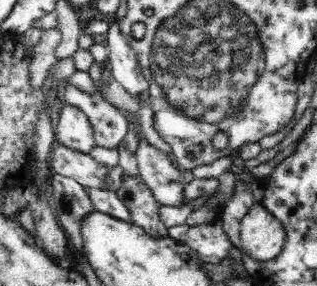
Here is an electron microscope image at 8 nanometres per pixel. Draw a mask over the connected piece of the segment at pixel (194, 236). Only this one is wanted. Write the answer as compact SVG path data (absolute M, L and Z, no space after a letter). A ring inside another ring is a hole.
M221 216L189 228L183 241L194 249L204 263L219 265L234 247L224 230Z

